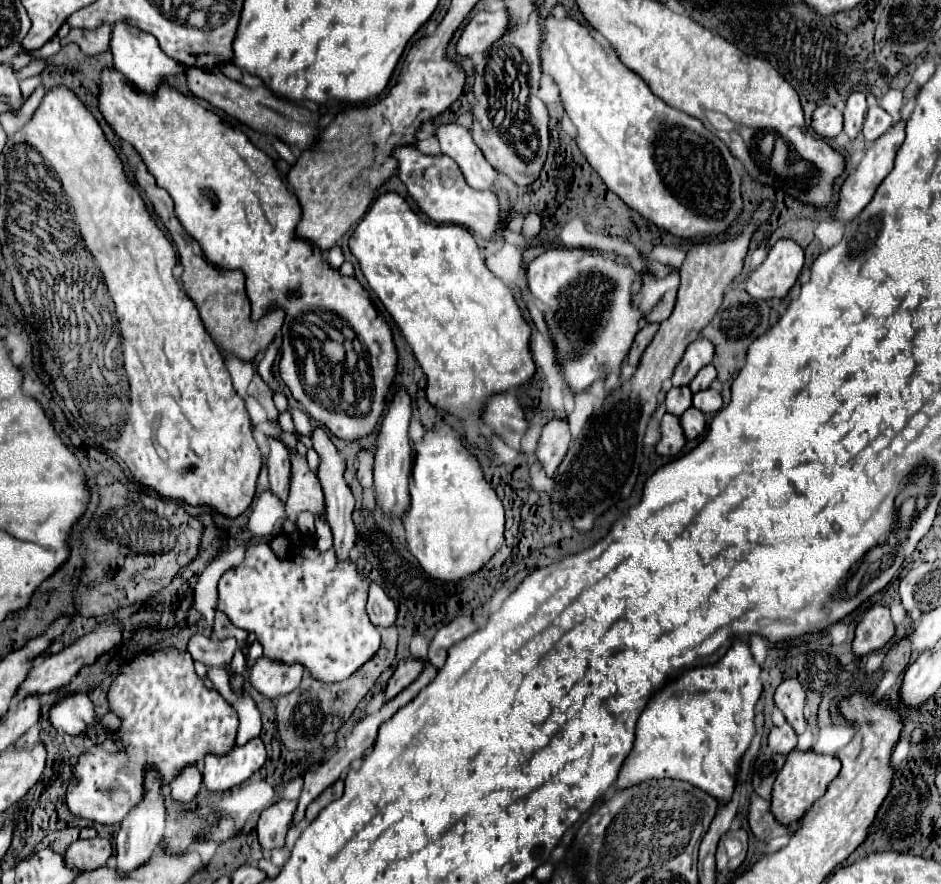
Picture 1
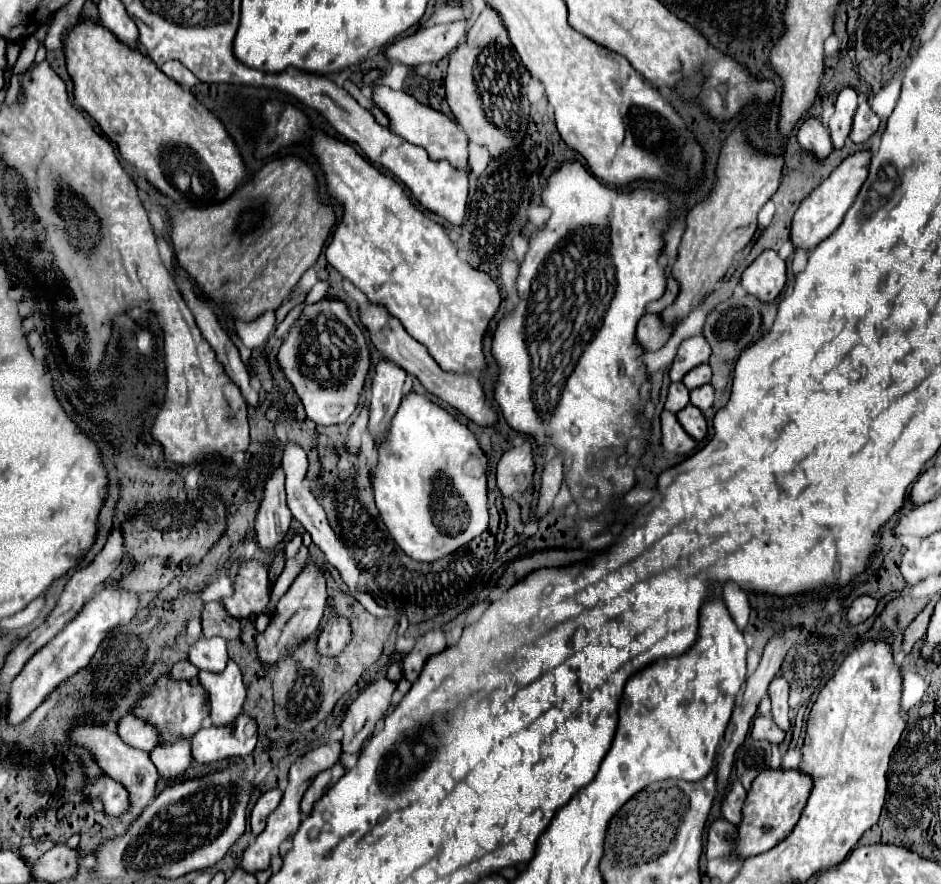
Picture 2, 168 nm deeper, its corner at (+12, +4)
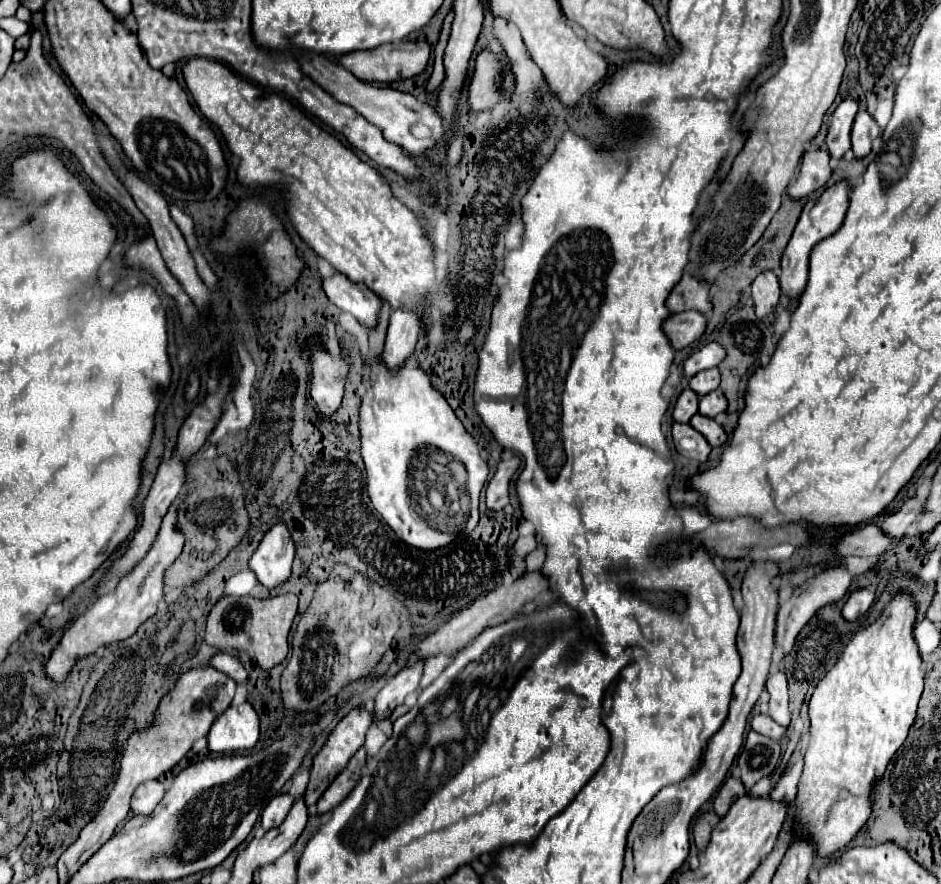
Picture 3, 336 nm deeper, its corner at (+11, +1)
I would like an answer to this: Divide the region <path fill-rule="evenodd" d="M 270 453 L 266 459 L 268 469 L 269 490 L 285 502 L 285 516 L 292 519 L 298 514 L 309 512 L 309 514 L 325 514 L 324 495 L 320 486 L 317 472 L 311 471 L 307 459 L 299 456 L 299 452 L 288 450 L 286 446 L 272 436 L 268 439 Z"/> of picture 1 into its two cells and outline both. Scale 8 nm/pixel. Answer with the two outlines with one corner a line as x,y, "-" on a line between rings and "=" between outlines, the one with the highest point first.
272,436
268,439
270,453
266,459
268,469
268,480
270,481
269,490
275,493
277,497
286,502
291,482
291,462
289,462
289,452
286,446
=
295,449
289,452
291,482
285,502
285,516
292,519
298,514
325,514
324,495
317,472
311,471
307,459

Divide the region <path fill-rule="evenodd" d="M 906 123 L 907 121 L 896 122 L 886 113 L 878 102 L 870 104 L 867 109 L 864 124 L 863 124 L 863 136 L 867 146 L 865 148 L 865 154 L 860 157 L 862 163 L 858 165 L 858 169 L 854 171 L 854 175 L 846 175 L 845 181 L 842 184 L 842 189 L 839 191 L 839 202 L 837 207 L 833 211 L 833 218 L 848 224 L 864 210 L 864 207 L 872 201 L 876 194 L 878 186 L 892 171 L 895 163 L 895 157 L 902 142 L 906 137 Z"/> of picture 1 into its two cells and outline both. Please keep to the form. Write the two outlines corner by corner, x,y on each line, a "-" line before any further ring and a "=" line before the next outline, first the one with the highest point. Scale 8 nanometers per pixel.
878,102
870,104
867,109
864,124
863,124
863,136
866,143
873,143
884,135
888,129
890,129
894,120
890,114
886,113
=
894,121
890,129
881,135
877,141
873,143
867,143
865,148
865,154
860,157
859,160
862,160
862,163
858,165
858,169
854,171
854,175
846,175
845,181
842,184
842,189
839,191
839,202
837,207
833,211
833,218
848,224
849,221
852,221
864,210
864,207
872,201
874,195
876,194
876,189
878,186
892,171
895,163
895,157
902,142
906,137
906,123
907,121

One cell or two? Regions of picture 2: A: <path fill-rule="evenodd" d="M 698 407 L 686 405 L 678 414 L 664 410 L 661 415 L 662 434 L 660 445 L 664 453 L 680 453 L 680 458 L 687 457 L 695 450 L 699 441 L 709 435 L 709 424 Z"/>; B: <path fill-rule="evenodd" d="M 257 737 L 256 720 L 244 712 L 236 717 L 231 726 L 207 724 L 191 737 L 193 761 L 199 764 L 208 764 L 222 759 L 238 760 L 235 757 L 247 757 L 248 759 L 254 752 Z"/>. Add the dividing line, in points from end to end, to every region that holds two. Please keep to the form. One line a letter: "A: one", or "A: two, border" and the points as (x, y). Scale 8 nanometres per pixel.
A: two, border (676, 414), (675, 417), (679, 424), (697, 441)
B: one

